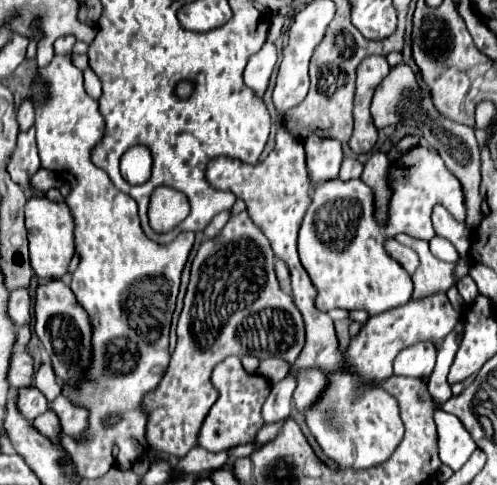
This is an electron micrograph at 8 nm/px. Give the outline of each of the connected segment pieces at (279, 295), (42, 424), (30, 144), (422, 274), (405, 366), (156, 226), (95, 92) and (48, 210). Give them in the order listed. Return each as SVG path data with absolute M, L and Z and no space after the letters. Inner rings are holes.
M240 212L228 220L224 230L204 240L200 246L194 262L188 292L184 298L184 310L178 320L178 342L172 354L170 366L160 380L160 384L148 392L142 400L142 408L148 414L146 422L146 442L152 452L162 452L170 456L184 456L188 450L196 446L196 434L206 412L218 398L216 388L210 382L210 374L218 362L226 356L256 356L256 358L270 358L278 356L286 362L294 362L304 346L304 324L302 316L288 294L284 294L278 286L274 274L274 252L270 242L262 234L262 230L250 220L248 212Z
M44 412L44 414L38 416L32 424L34 424L34 428L38 428L38 432L42 432L44 436L48 436L55 446L63 449L59 439L61 424L60 420L58 420L58 416L56 416L54 412Z
M30 128L30 132L20 132L18 134L18 142L16 148L10 156L10 162L6 166L8 174L12 176L12 180L22 186L24 192L30 190L28 186L28 178L40 168L40 158L36 152L36 140L34 140L34 128Z
M398 234L396 240L408 248L414 248L414 252L420 258L420 266L412 274L412 282L414 282L412 298L414 300L420 300L422 296L432 296L432 292L444 292L454 286L454 280L452 280L454 264L446 264L434 258L428 250L426 240L416 240L406 234Z
M430 342L412 344L404 348L394 360L394 376L406 378L428 378L436 364L436 346Z
M156 188L150 198L150 226L156 232L170 232L188 216L188 200L172 188Z
M90 68L84 70L84 88L86 88L86 92L88 92L94 100L100 100L100 96L102 96L102 86L100 86L98 76L96 76Z
M32 196L26 202L26 230L30 244L30 262L38 278L62 278L74 256L74 222L66 204L50 202L46 196Z

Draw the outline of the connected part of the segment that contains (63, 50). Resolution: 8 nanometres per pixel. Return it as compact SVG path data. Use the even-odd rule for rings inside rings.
M64 36L64 38L58 38L54 42L54 52L58 56L64 56L64 54L70 54L72 52L72 46L74 46L76 38L74 36Z

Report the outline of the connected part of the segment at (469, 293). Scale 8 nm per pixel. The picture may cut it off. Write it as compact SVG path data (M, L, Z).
M469 274L460 280L460 283L457 284L457 289L465 303L468 304L472 303L478 294L478 287Z

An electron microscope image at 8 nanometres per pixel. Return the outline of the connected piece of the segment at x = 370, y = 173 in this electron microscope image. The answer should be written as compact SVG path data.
M374 152L368 162L364 164L364 172L362 172L362 181L370 184L370 188L374 188L376 192L376 202L378 202L378 210L386 208L388 202L388 180L386 180L386 170L388 170L390 162L388 156L384 152Z

